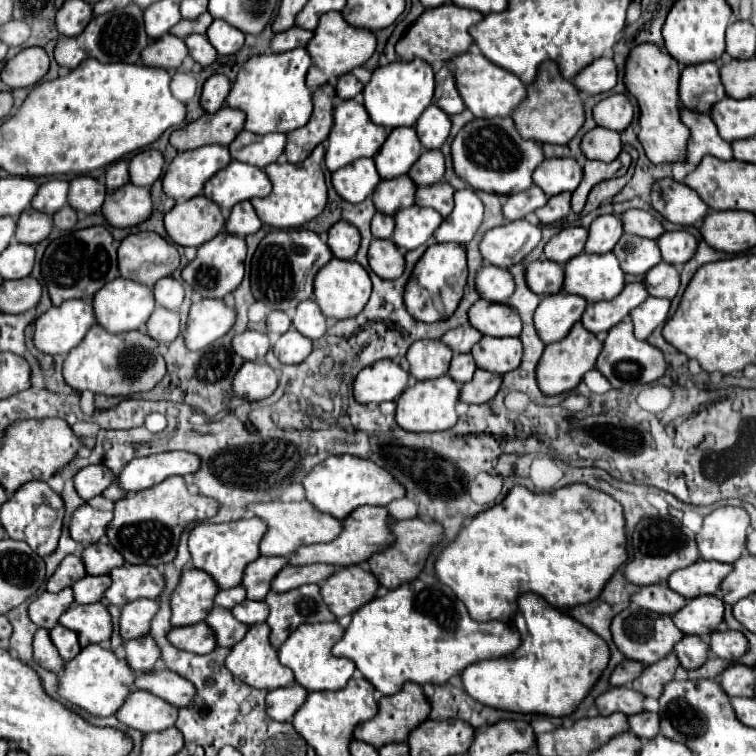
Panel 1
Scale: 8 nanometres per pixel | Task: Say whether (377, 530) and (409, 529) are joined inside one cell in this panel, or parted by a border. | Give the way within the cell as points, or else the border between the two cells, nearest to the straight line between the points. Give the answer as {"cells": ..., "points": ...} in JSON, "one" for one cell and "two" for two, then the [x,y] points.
{"cells":"two","points":[[364,565],[371,555],[384,551],[394,543],[394,535],[388,526],[390,522]]}

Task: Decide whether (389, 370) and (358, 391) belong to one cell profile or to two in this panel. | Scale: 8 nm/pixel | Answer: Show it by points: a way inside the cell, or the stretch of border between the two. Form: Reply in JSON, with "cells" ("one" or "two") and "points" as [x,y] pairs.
{"cells":"one","points":[[373,380]]}

